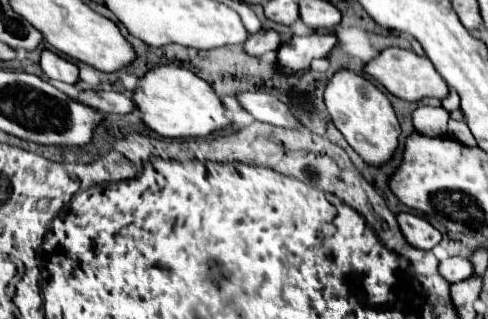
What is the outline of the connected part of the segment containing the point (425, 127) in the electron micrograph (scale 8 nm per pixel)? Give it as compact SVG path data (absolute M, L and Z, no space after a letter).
M418 107L412 113L414 129L422 135L440 137L448 133L448 111L442 107Z

